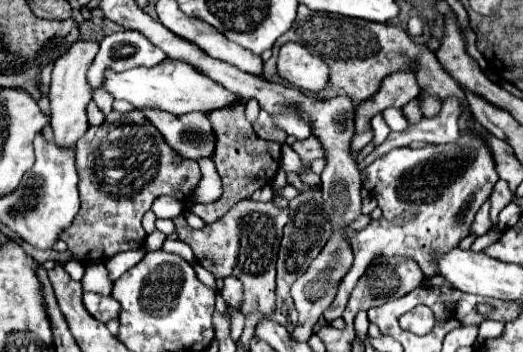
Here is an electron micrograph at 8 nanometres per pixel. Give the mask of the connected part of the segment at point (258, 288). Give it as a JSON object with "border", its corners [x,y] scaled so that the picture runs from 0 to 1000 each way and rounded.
{"border":[[[459,568],[447,580],[421,625],[405,636],[390,636],[390,648],[371,653],[359,642],[352,614],[333,619],[337,665],[348,688],[356,688],[375,739],[402,767],[413,790],[451,784],[467,807],[467,864],[459,875],[463,892],[482,881],[501,881],[505,898],[516,898],[524,881],[528,835],[524,835],[524,790],[528,790],[528,716],[539,682],[539,653],[551,631],[551,597],[528,585],[524,574],[486,574]]]}

